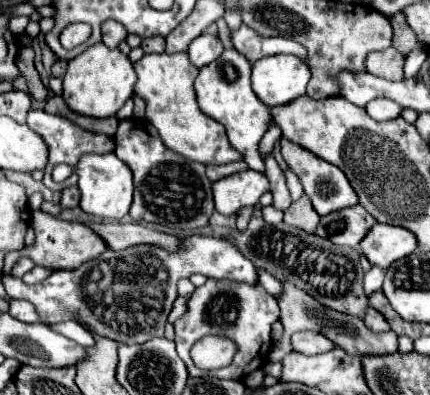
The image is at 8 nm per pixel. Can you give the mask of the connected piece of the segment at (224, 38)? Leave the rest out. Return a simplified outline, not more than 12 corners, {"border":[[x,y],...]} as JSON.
{"border":[[224,18],[217,22],[218,36],[225,49],[233,48]]}

